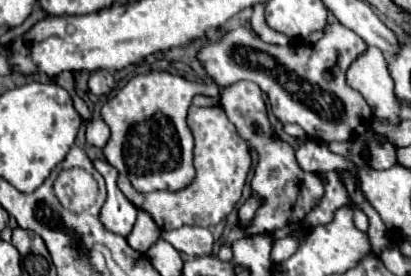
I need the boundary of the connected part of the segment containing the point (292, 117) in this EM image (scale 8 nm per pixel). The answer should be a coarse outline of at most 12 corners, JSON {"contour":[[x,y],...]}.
{"contour":[[327,25],[313,45],[237,27],[199,51],[219,87],[253,81],[275,117],[351,141],[371,109],[345,83],[367,49]]}

